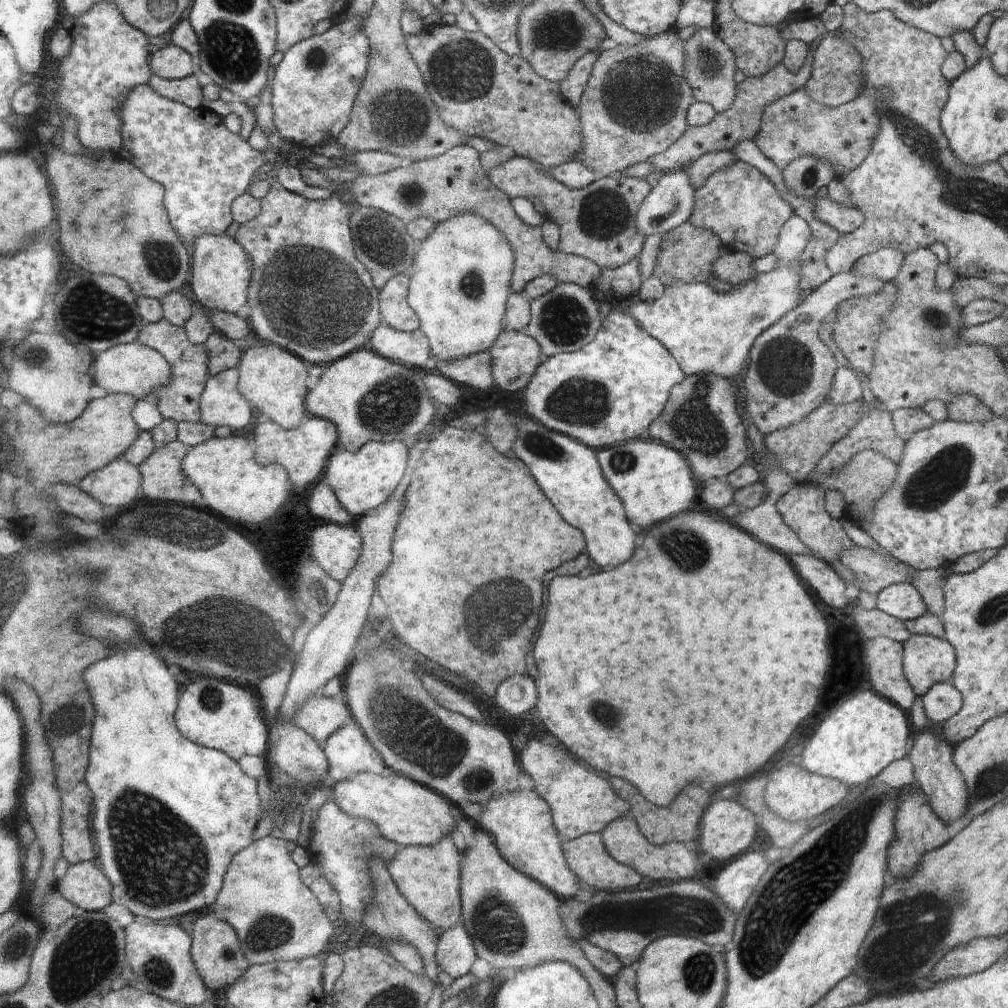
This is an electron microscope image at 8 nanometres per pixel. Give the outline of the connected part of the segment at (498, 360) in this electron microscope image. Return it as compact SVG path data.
M505 330L489 353L493 358L494 383L508 392L530 386L531 379L544 361L539 342L527 336L526 332Z

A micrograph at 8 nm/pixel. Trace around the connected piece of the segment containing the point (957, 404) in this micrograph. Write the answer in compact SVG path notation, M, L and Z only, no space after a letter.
M964 394L952 396L950 402L946 402L946 412L948 419L958 422L988 422L992 420L995 414L984 405L974 394Z

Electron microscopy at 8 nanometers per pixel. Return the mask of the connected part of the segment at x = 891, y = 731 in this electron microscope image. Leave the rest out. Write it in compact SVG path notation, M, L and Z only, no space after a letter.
M862 691L848 699L834 714L826 716L810 741L802 750L802 767L808 772L843 781L844 784L862 784L876 778L892 760L906 756L906 740L910 726L898 705L887 697Z

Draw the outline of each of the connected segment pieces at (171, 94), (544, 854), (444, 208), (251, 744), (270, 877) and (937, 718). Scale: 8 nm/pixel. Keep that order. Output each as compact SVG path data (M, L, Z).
M154 74L150 85L155 88L162 96L187 104L190 108L202 107L204 104L205 87L200 84L198 76L189 76L186 79L166 79L159 74Z
M532 790L502 792L500 796L496 796L496 800L483 805L483 808L482 815L475 823L486 832L492 832L506 860L526 876L532 877L532 880L537 880L556 892L556 896L561 899L568 901L576 896L578 880L562 854L563 848L560 848L558 834L550 816L551 807L547 801Z
M468 145L452 148L449 152L444 152L443 156L414 161L410 166L390 172L358 176L349 184L331 182L325 176L327 168L317 169L305 166L298 168L306 184L326 188L336 194L350 189L357 204L380 209L386 214L396 216L405 225L416 218L426 218L438 225L465 213L474 213L486 218L511 244L515 260L512 280L512 289L515 293L522 293L528 282L544 274L550 274L557 284L573 283L590 288L594 288L594 284L602 275L599 266L586 258L564 253L559 249L556 251L549 249L540 226L528 225L518 216L512 199L502 189L492 185L490 177L482 168L479 152Z
M204 678L187 686L178 701L176 722L184 736L204 747L226 752L233 760L264 754L264 720L261 699L248 686L220 678Z
M269 835L244 848L236 860L232 860L220 900L212 908L219 920L228 922L237 931L251 965L316 957L334 932L322 906L303 884L287 844Z
M950 682L937 683L927 695L922 696L922 701L931 724L947 723L963 709L963 696Z

